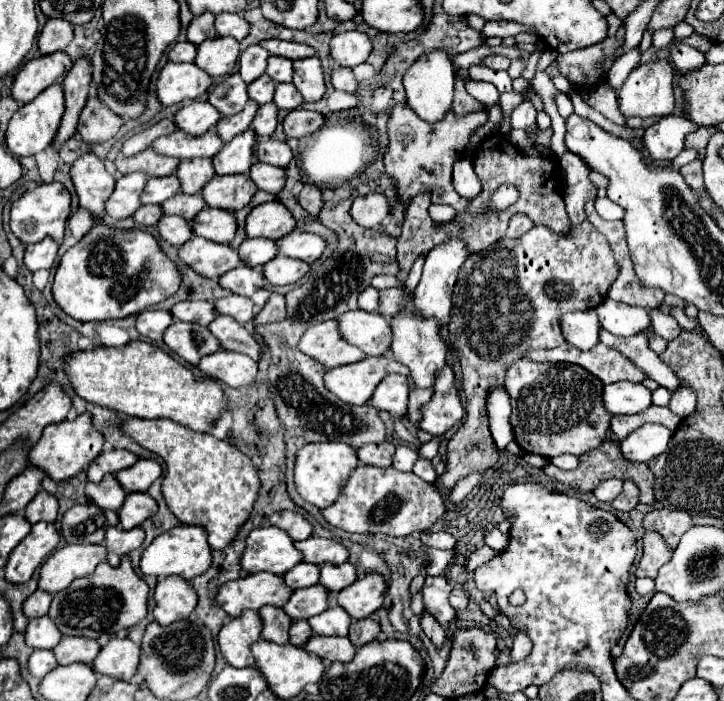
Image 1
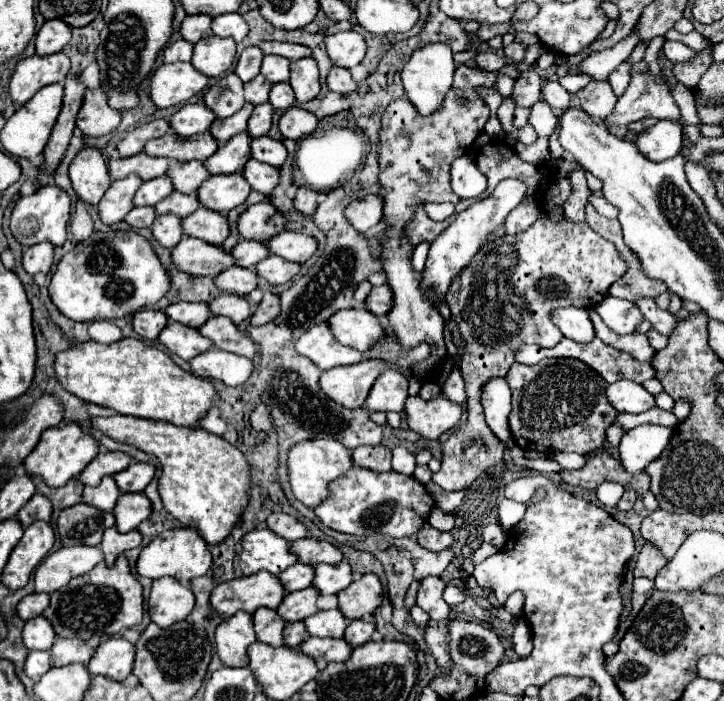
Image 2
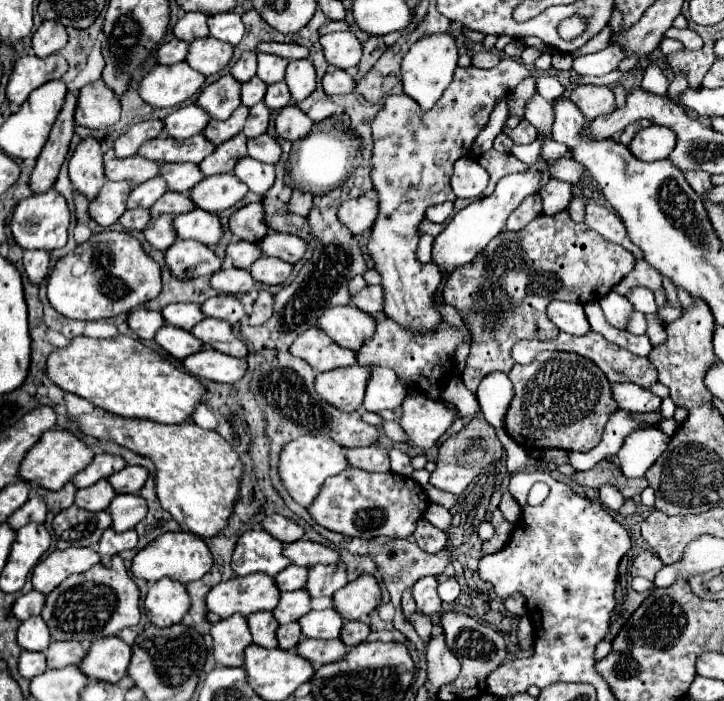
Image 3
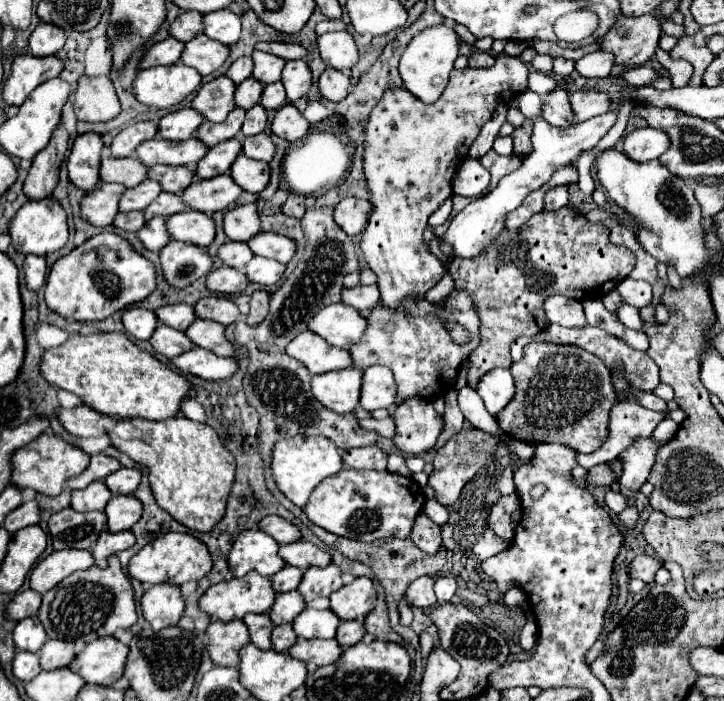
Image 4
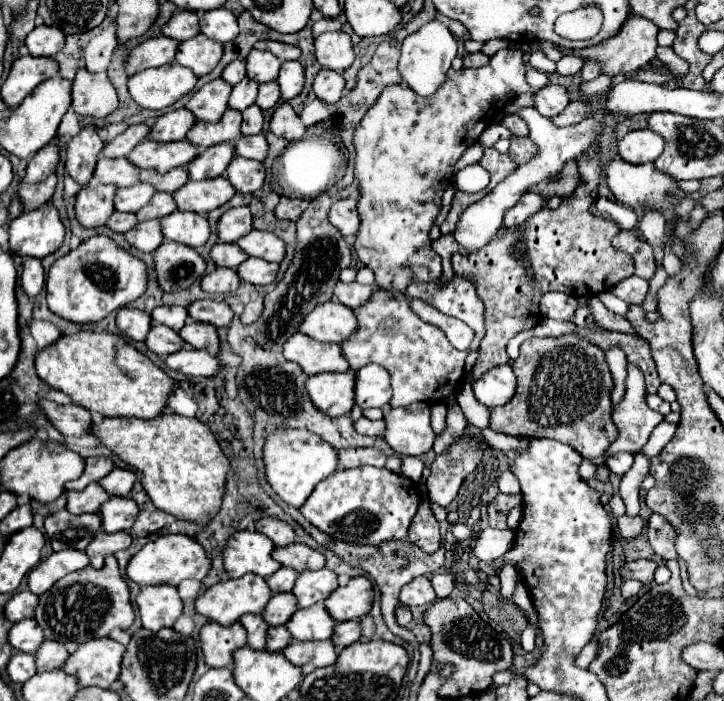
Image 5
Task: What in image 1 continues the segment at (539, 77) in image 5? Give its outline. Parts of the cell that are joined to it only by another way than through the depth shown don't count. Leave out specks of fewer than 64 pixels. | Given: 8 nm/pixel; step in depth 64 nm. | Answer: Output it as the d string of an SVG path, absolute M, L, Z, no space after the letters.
M556 92L556 96L554 96L554 102L556 102L556 108L558 108L558 112L560 112L564 118L568 118L568 116L574 112L574 106L572 106L572 102L570 102L568 94L564 94L564 92Z

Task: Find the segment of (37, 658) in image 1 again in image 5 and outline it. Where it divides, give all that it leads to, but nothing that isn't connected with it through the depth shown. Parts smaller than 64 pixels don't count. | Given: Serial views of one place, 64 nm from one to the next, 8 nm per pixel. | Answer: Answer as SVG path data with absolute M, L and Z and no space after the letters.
M14 652L12 660L8 662L8 678L12 682L20 682L24 684L26 680L30 680L36 674L36 662L32 654L24 654L24 652Z

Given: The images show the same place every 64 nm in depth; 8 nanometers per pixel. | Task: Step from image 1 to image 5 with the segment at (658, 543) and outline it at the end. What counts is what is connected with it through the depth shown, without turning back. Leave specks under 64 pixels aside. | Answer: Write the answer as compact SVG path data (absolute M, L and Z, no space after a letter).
M632 560L632 562L624 562L620 568L620 576L622 580L638 580L642 584L650 584L654 580L654 570L656 570L656 562L652 560Z

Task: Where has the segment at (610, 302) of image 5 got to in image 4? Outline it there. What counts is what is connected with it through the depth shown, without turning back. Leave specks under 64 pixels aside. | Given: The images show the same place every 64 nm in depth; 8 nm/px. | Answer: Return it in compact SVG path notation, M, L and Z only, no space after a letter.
M622 302L622 304L620 304L620 308L616 310L616 314L618 314L618 318L622 320L622 324L624 324L624 326L630 326L630 328L634 328L634 330L642 330L640 312L638 312L634 306L630 306L630 304Z

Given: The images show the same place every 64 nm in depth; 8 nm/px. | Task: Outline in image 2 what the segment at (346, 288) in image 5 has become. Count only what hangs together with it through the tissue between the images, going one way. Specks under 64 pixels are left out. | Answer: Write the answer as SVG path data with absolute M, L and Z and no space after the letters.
M374 286L368 294L366 308L376 316L388 314L388 310L392 308L392 290L388 286Z

